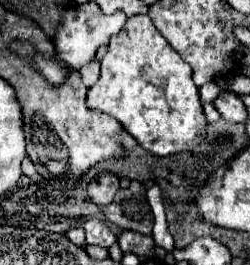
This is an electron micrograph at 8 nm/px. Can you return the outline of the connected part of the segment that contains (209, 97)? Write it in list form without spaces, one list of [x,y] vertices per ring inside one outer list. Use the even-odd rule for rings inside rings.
[[[209,81],[209,83],[205,83],[205,85],[203,85],[199,91],[201,91],[201,101],[211,103],[211,101],[213,101],[213,99],[219,95],[219,91],[221,91],[221,89],[219,89],[219,87],[217,87],[213,81]]]

